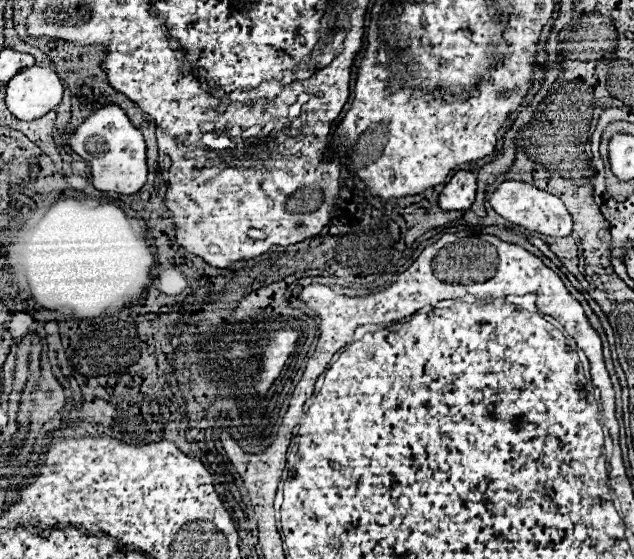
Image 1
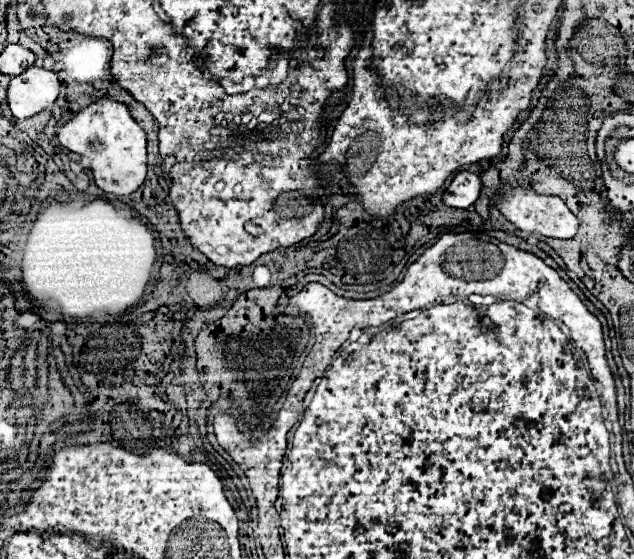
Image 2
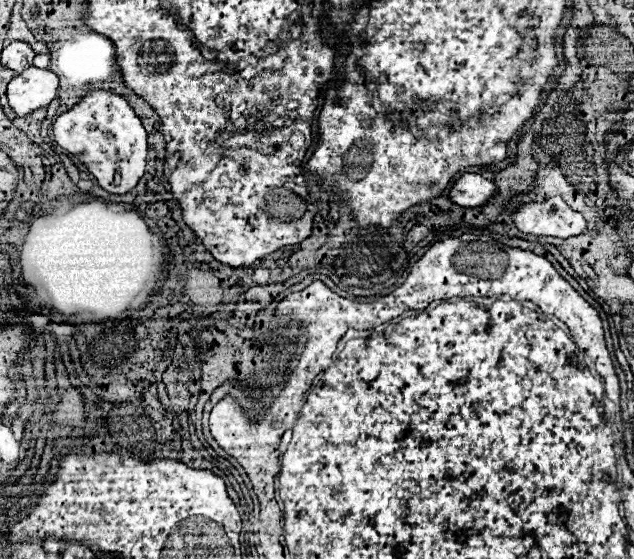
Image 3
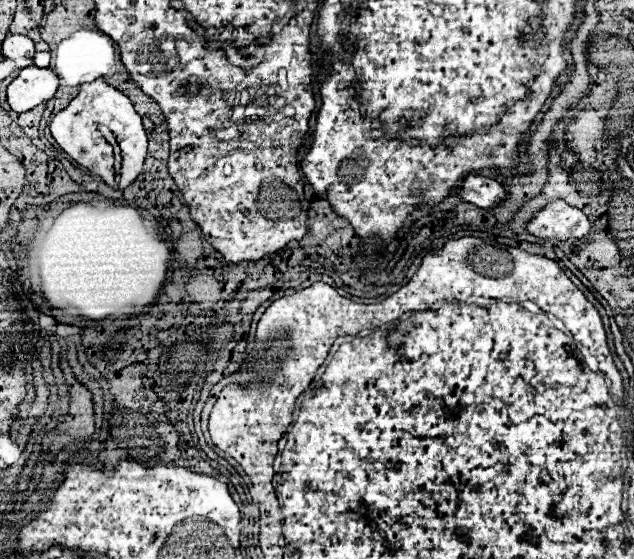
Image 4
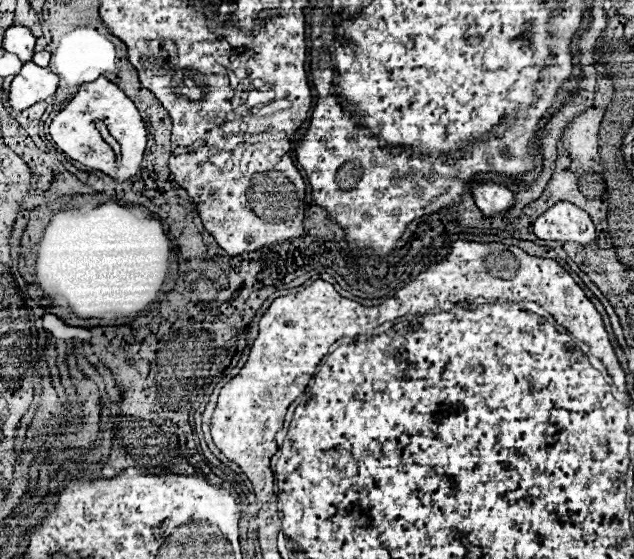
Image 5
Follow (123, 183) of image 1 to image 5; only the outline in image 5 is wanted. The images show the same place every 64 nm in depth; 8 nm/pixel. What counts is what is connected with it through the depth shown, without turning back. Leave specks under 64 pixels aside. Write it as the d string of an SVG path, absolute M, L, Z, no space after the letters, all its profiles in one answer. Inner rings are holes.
M98 76L94 82L80 86L74 100L50 124L50 136L56 146L70 158L82 162L88 168L102 170L104 174L118 178L120 182L128 180L138 172L146 148L146 130L140 112L136 110L134 102L104 76ZM98 120L106 124L108 132L120 144L120 154L116 154L114 148L100 136L100 130L96 128Z

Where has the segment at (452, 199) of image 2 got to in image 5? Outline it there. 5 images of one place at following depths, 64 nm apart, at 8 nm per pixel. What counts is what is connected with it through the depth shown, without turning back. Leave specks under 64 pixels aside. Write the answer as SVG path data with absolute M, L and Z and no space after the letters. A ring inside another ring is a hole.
M476 182L472 186L472 194L476 206L486 218L494 218L502 212L508 212L514 206L514 194L494 182Z

